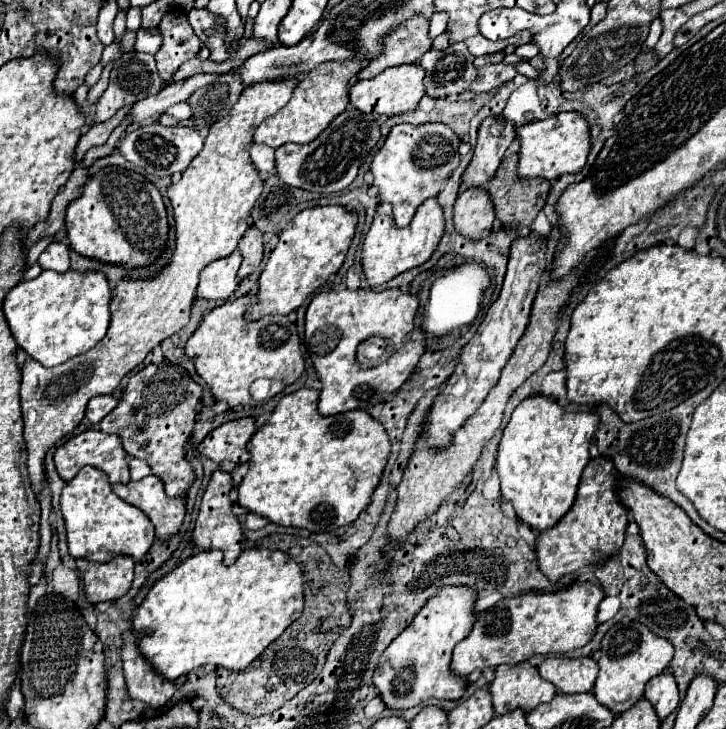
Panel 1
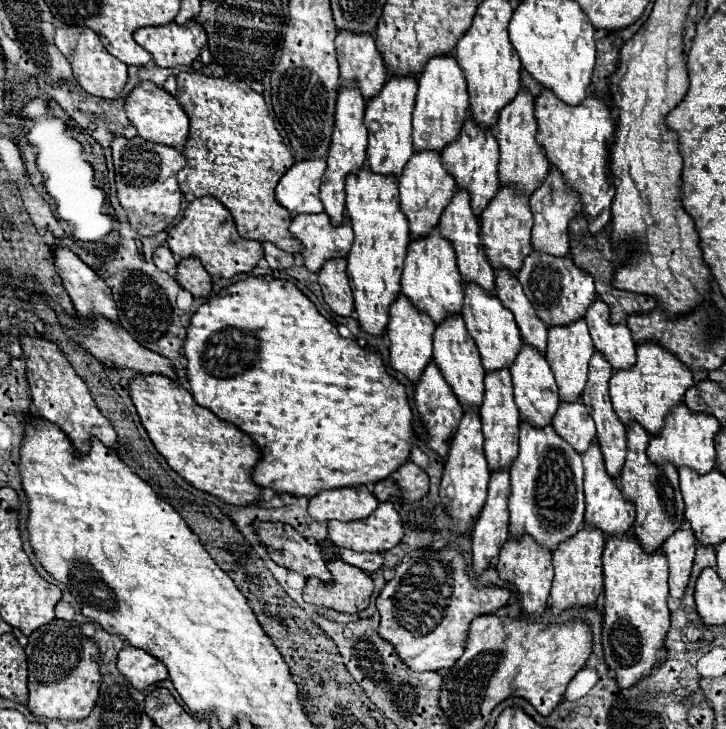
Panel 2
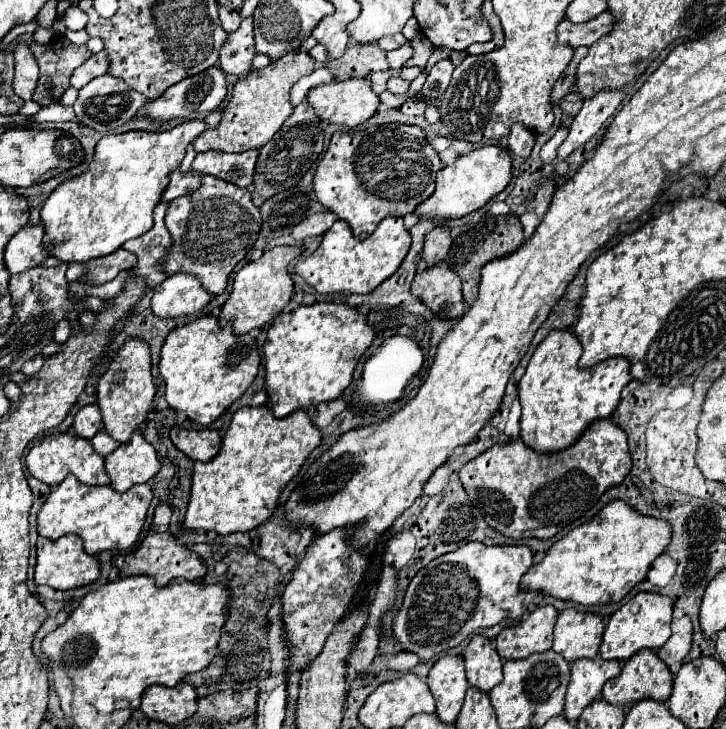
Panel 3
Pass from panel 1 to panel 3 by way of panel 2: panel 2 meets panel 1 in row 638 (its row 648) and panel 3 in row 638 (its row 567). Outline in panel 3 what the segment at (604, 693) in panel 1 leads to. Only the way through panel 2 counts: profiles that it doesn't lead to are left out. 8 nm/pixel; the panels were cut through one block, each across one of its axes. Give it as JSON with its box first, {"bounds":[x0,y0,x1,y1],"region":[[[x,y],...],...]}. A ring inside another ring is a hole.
{"bounds":[600,592,672,660],"region":[[[638,592],[630,598],[620,610],[616,610],[604,630],[604,640],[600,646],[600,656],[604,660],[628,660],[642,648],[660,648],[670,638],[670,622],[672,622],[672,600],[654,592]]]}

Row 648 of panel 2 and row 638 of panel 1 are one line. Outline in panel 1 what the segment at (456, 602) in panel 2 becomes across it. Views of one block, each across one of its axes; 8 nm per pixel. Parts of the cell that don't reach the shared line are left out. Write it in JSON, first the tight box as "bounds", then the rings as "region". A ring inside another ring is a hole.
{"bounds":[374,586,476,710],"region":[[[446,586],[426,602],[426,606],[416,614],[412,624],[384,650],[380,662],[374,670],[374,686],[386,708],[408,710],[430,698],[438,700],[460,700],[466,690],[466,680],[450,672],[450,658],[454,646],[464,640],[474,616],[476,592],[464,586]]]}

